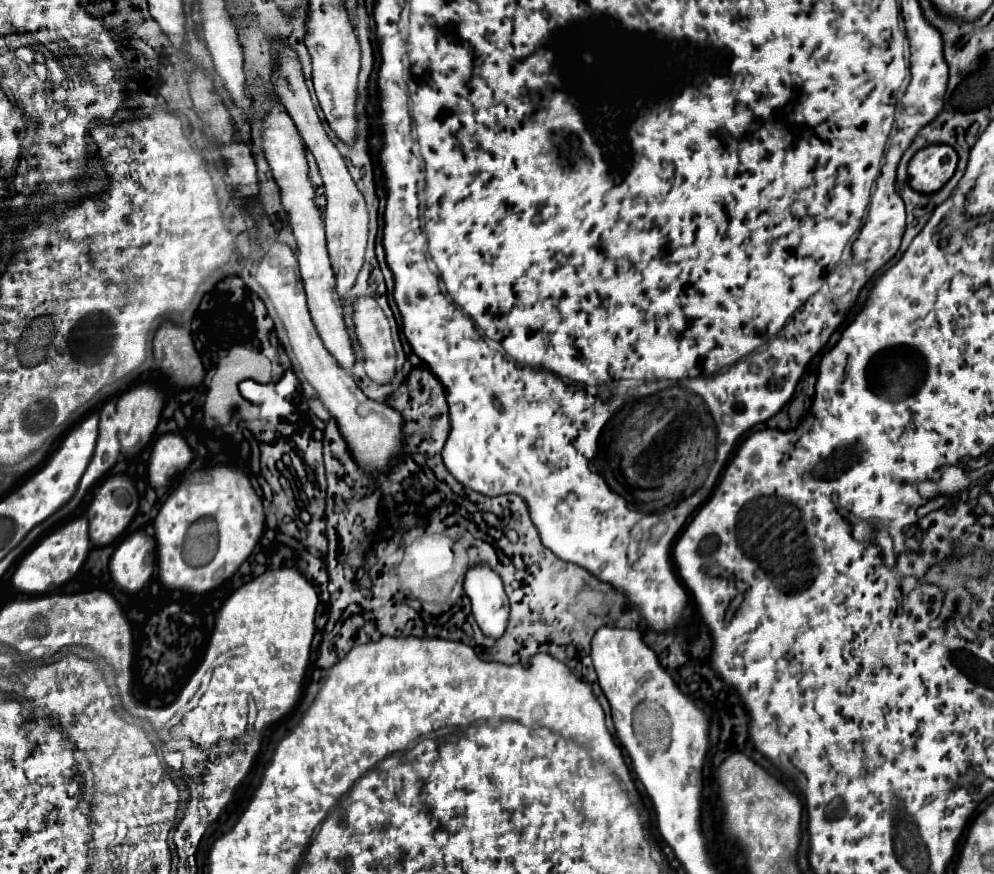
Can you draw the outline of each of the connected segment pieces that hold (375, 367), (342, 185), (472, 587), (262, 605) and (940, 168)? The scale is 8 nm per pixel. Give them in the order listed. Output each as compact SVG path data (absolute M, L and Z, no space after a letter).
M371 297L355 301L355 331L365 353L365 371L379 383L387 385L395 377L395 347L391 341L389 321Z
M277 45L277 53L279 53L279 69L273 73L275 93L279 95L281 103L285 105L293 123L297 125L305 145L309 147L309 151L317 159L317 165L319 165L321 177L323 177L323 185L325 185L325 195L327 195L327 207L325 207L325 219L323 219L325 233L327 233L327 251L329 251L333 273L335 273L335 291L341 299L345 299L345 295L355 285L355 279L357 279L361 265L363 265L363 255L365 255L365 245L367 245L367 221L369 221L367 207L365 207L363 195L359 193L359 189L355 187L355 183L347 171L345 159L331 143L325 129L321 127L321 121L315 113L315 107L311 103L309 91L303 81L301 63L299 63L297 55L285 45Z
M477 565L465 577L465 593L471 599L479 629L491 639L503 637L509 621L509 601L501 577L487 565Z
M295 567L267 569L263 575L241 585L221 607L211 635L211 653L247 645L247 639L265 639L275 649L275 671L267 673L267 685L255 689L257 721L255 731L261 731L285 717L299 701L311 655L311 641L317 631L315 618L319 605L314 586Z
M929 145L909 161L909 185L919 193L939 191L955 173L957 153L949 145Z

